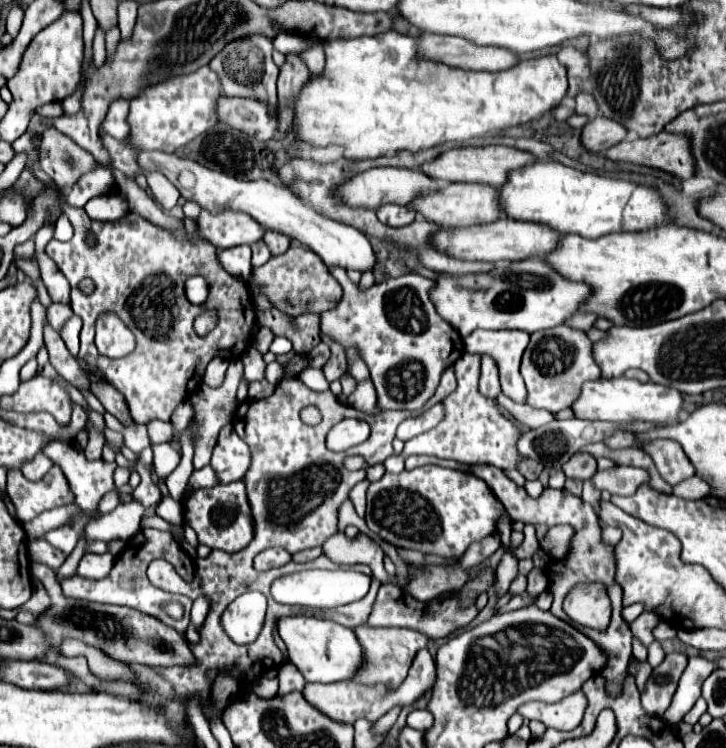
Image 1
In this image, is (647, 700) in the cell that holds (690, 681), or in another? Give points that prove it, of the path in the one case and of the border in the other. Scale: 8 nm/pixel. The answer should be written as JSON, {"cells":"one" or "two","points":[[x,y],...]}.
{"cells":"two","points":[[662,718],[667,708],[671,705],[679,680],[687,667],[688,654]]}

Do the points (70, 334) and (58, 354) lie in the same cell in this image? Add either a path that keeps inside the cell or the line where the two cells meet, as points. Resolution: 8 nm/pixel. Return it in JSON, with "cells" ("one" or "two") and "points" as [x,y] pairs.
{"cells":"two","points":[[58,332],[63,342],[67,345],[69,352],[77,358]]}

